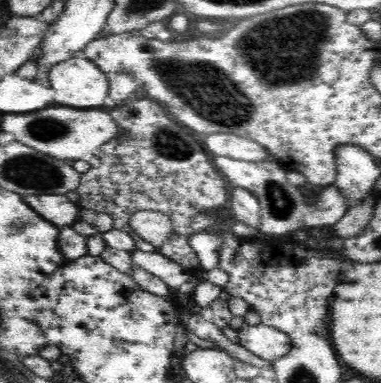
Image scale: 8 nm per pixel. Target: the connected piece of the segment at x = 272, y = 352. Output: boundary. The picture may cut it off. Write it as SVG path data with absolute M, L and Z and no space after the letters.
M244 323L238 331L238 337L241 346L268 361L289 354L289 350L293 348L291 337L287 333L263 324L250 326Z

